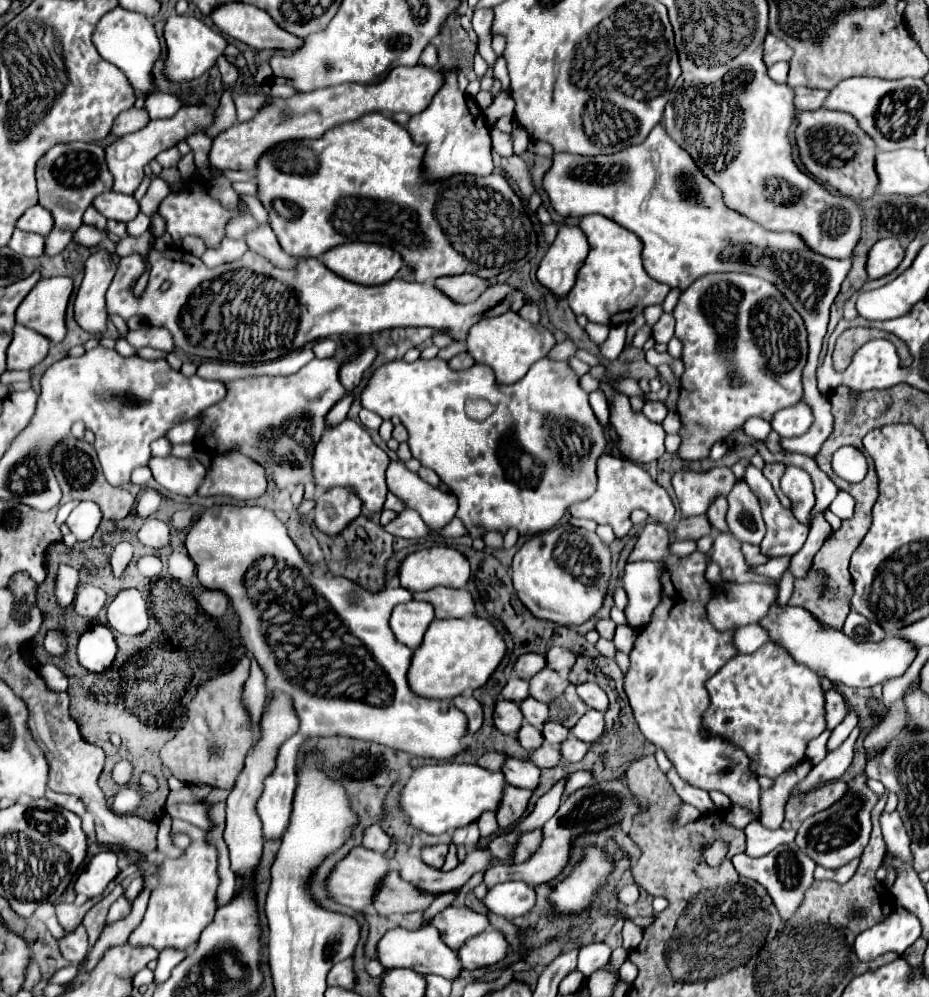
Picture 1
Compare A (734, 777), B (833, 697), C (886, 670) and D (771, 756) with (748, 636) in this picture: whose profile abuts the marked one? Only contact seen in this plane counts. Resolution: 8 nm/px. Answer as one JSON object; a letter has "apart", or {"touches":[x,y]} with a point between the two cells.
{"A":{"touches":[734,644]},"B":"apart","C":{"touches":[766,630]},"D":{"touches":[756,650]}}

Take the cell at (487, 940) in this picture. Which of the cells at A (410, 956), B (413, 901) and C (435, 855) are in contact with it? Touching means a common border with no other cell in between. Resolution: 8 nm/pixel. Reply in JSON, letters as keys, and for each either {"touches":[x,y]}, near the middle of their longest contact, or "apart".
{"A":{"touches":[460,960]},"B":"apart","C":"apart"}

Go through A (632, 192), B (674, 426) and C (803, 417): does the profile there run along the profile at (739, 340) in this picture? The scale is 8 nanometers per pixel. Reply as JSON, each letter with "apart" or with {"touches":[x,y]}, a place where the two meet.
{"A":{"touches":[784,297]},"B":{"touches":[680,421]},"C":{"touches":[785,407]}}

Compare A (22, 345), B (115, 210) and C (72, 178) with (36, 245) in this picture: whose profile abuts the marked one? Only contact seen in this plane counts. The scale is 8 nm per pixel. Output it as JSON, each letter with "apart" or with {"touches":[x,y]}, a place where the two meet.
{"A":"apart","B":"apart","C":{"touches":[44,246]}}

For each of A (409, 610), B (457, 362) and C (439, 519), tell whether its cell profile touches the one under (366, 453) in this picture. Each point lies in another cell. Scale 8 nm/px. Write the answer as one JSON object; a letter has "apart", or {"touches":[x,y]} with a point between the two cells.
{"A":"apart","B":"apart","C":{"touches":[385,476]}}

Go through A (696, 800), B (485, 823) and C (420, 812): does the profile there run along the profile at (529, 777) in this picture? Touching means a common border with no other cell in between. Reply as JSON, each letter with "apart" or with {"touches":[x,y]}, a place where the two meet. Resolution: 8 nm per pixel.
{"A":"apart","B":"apart","C":{"touches":[504,777]}}

